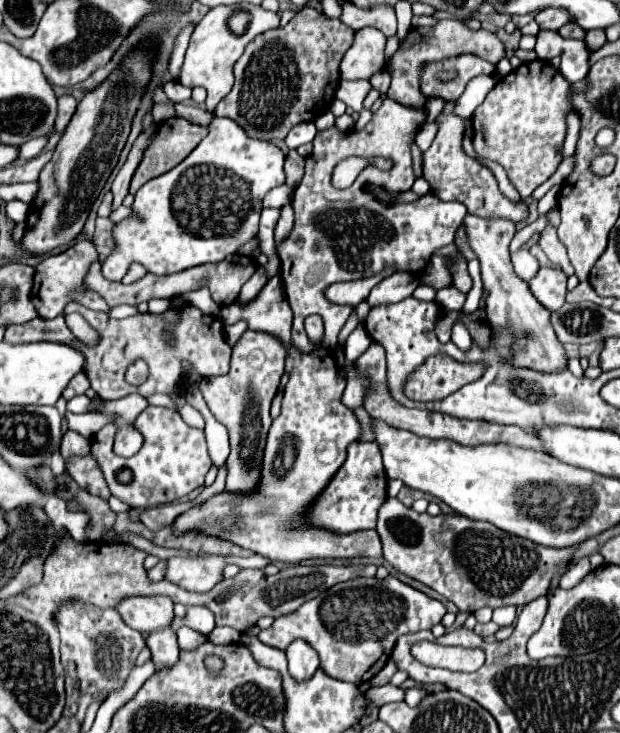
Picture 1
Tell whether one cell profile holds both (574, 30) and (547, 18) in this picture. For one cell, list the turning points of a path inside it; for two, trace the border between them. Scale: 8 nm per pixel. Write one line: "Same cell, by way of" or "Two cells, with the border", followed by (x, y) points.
Two cells, with the border (558, 31), (561, 27), (563, 27), (563, 25), (568, 25), (569, 23), (575, 22)

